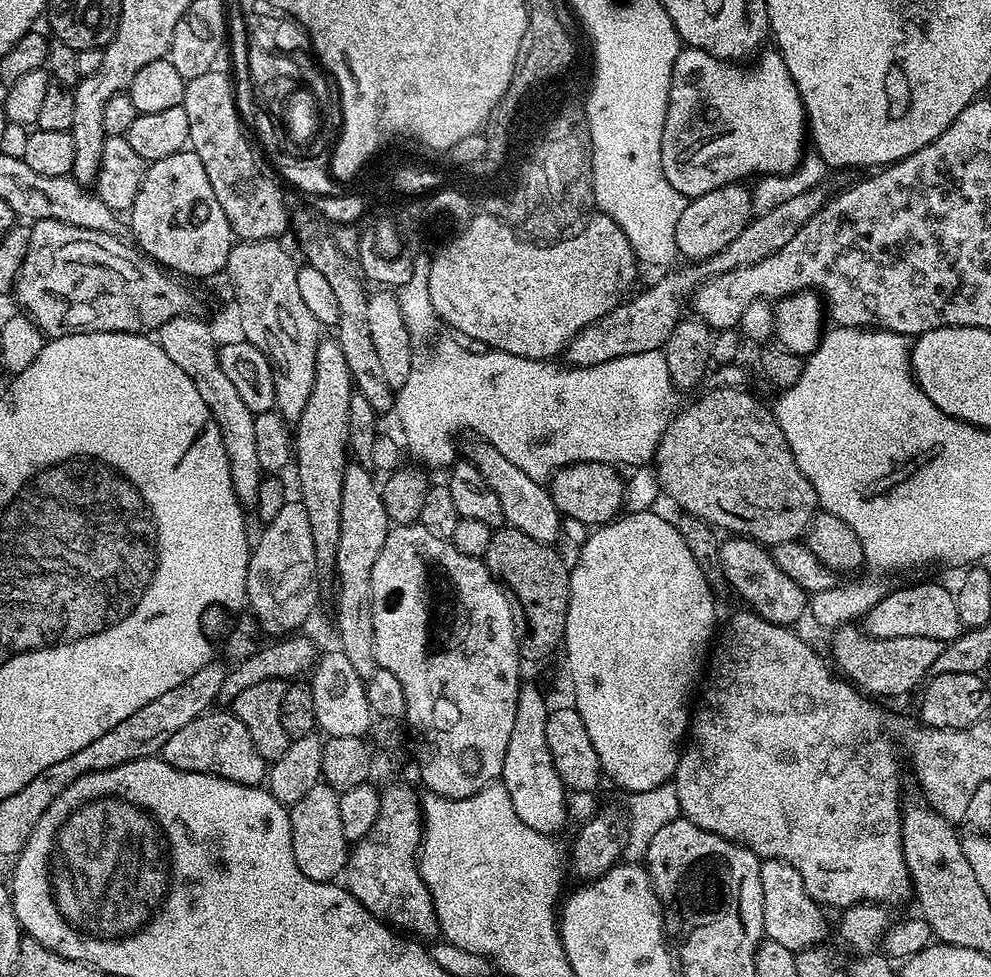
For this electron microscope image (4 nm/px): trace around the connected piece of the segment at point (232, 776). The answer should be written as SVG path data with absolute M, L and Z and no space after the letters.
M209 710L203 716L194 718L194 722L182 726L182 730L177 730L167 740L162 759L178 770L221 776L239 784L263 785L266 780L266 761L262 754L258 754L246 726L242 726L242 722L231 711L216 711Z

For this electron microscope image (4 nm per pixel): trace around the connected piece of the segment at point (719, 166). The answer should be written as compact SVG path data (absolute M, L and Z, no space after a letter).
M681 47L678 58L674 62L666 122L662 130L662 170L666 174L666 182L670 182L670 186L674 186L674 190L678 190L678 194L682 194L685 198L695 198L702 194L710 194L710 190L718 190L727 184L747 181L747 176L752 176L751 178L780 176L784 172L793 172L795 168L800 167L800 159L806 155L807 132L808 121L804 114L804 103L798 94L798 86L794 86L794 78L790 78L790 70L786 70L786 62L780 52L775 50L761 51L751 63L747 66L741 66L736 62L719 60L717 56L710 55L706 50Z

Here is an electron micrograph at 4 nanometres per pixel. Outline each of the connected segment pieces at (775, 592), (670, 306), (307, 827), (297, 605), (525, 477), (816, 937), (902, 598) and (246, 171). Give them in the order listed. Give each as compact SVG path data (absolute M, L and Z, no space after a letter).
M733 535L730 539L724 540L720 545L720 560L722 566L722 574L727 580L727 587L733 592L736 591L742 599L745 600L747 607L751 609L755 615L760 616L764 620L769 620L771 624L783 624L785 626L795 625L795 620L805 619L806 613L810 608L809 593L804 591L802 586L798 586L798 582L794 582L794 578L787 576L778 566L778 562L774 562L771 551L765 545L760 544L756 540L752 540L743 535Z
M823 187L806 190L806 194L798 194L782 206L774 206L761 216L753 215L751 222L718 254L714 254L709 260L688 262L681 266L673 267L665 271L645 292L637 291L631 298L625 299L614 310L610 310L602 318L586 326L572 341L564 347L562 356L571 367L585 368L586 366L598 366L602 362L610 362L614 358L626 358L626 354L646 354L647 352L659 352L665 342L674 334L674 326L682 319L680 312L689 303L690 297L709 276L726 274L730 270L738 270L742 266L754 266L754 262L762 262L762 258L770 258L770 254L778 254L818 210L822 210L826 193Z
M319 783L314 790L309 790L301 800L290 808L290 826L292 827L292 845L294 846L294 862L298 862L298 870L306 874L314 882L327 884L337 879L336 875L343 873L348 866L350 842L342 834L342 818L338 814L340 793L329 784Z
M288 498L282 510L274 520L263 525L260 537L255 537L250 548L248 569L246 570L247 607L252 607L251 615L258 621L259 627L268 638L283 638L295 633L312 616L316 603L320 600L320 583L322 577L320 567L316 564L314 554L314 537L310 534L310 518L306 518L306 510L299 499Z
M472 442L466 452L467 459L472 461L472 465L486 478L486 483L490 485L490 490L498 494L498 503L502 505L505 525L509 528L522 530L522 534L530 534L543 544L555 545L556 539L559 541L562 536L562 517L558 506L554 506L554 498L551 491L541 481L530 478L530 474L525 474L523 470L518 470L514 462L510 462L494 446L483 442Z
M764 860L760 865L762 874L762 894L764 895L764 935L767 939L786 946L791 952L801 952L821 943L828 932L824 921L825 909L806 890L802 874L781 860Z
M916 584L913 588L896 588L882 597L862 620L863 631L874 638L934 638L956 640L965 631L958 618L955 595L940 584Z
M219 70L198 74L198 78L185 83L183 105L186 118L190 118L188 143L191 151L202 162L206 178L210 178L214 198L218 198L226 222L230 222L233 237L240 240L283 237L283 232L290 228L290 208L284 205L284 192L280 189L277 173L240 119L231 75Z

